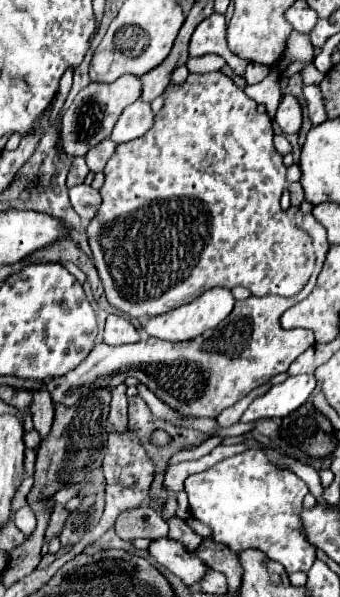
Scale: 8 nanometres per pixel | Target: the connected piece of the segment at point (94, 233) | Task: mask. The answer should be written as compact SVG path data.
M217 71L217 73L205 73L205 75L189 75L183 85L171 87L167 91L165 105L155 115L155 125L141 139L121 143L115 155L109 159L105 167L105 183L99 189L101 205L97 215L89 221L89 227L87 227L87 241L93 251L95 267L103 281L107 301L117 311L123 311L131 317L153 317L153 315L167 313L171 309L191 303L193 299L197 299L201 293L205 293L211 287L233 289L241 285L251 289L253 295L281 295L281 297L297 295L313 273L315 251L313 251L311 237L301 227L291 223L291 219L279 205L279 197L285 189L285 173L287 173L287 167L283 165L283 157L273 147L273 127L271 127L269 115L259 113L257 103L249 99L243 93L243 89L233 85L231 79L227 79L223 73Z

